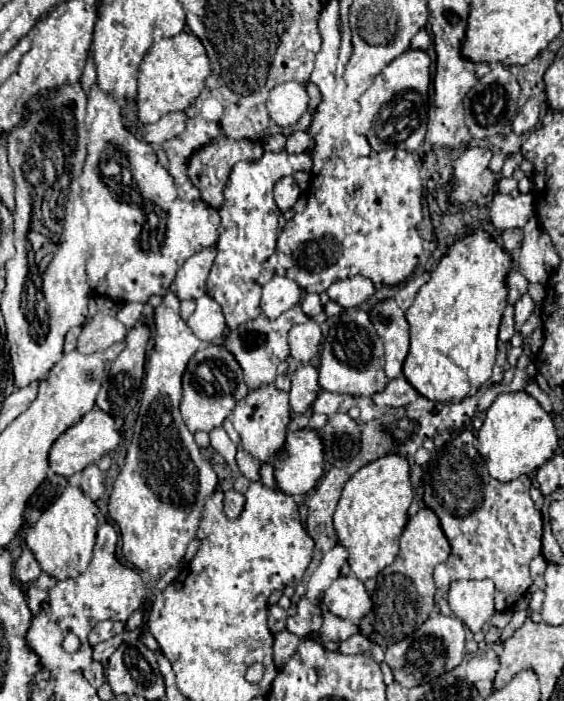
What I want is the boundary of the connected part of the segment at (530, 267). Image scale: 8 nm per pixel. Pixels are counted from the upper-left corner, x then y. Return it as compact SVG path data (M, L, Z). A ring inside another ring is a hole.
M530 219L522 229L522 247L518 255L516 269L530 281L530 283L544 283L546 281L546 265L542 259L542 251L538 247L540 227L536 219Z

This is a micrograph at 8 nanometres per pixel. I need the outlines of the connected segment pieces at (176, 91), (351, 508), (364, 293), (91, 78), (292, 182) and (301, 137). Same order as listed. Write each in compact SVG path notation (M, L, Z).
M182 31L168 39L154 39L150 51L146 51L138 69L136 121L146 125L158 121L164 113L186 111L186 107L202 91L208 73L210 73L210 63L204 53L204 47L188 31Z
M388 455L358 469L344 485L334 509L334 535L338 545L348 551L348 565L356 579L366 581L388 567L398 551L398 537L406 525L408 507L412 503L412 485L408 479L408 463L398 455Z
M354 275L354 277L342 279L342 281L334 281L326 289L326 293L328 293L330 301L334 301L340 307L348 309L348 307L362 305L374 293L374 287L372 287L372 283L366 277Z
M88 57L86 65L84 65L84 71L80 75L80 83L84 89L90 89L94 83L96 83L96 67L94 67L94 61L92 57Z
M282 177L274 185L274 201L280 211L290 209L298 199L298 183L294 177Z
M292 131L290 135L286 135L286 151L288 153L302 153L306 151L310 143L310 137L306 131Z

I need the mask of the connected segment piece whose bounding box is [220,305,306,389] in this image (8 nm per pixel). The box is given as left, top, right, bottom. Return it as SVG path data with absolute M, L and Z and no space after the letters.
M292 307L290 311L282 313L278 319L266 319L266 317L256 317L250 323L238 325L234 329L228 329L228 333L224 335L224 341L220 345L226 347L226 351L230 351L234 355L234 359L238 361L242 373L244 373L244 383L248 389L256 389L268 383L274 383L276 379L276 367L280 361L288 359L288 343L286 343L286 333L292 325L296 323L304 323L306 317L300 311L300 307Z

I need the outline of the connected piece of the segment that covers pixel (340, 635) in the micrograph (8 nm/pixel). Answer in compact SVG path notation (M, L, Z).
M322 613L322 627L320 627L318 633L320 633L320 637L326 639L326 641L340 643L340 641L346 641L350 635L358 633L358 627L356 627L352 621L334 617L334 615L330 615L330 613Z

